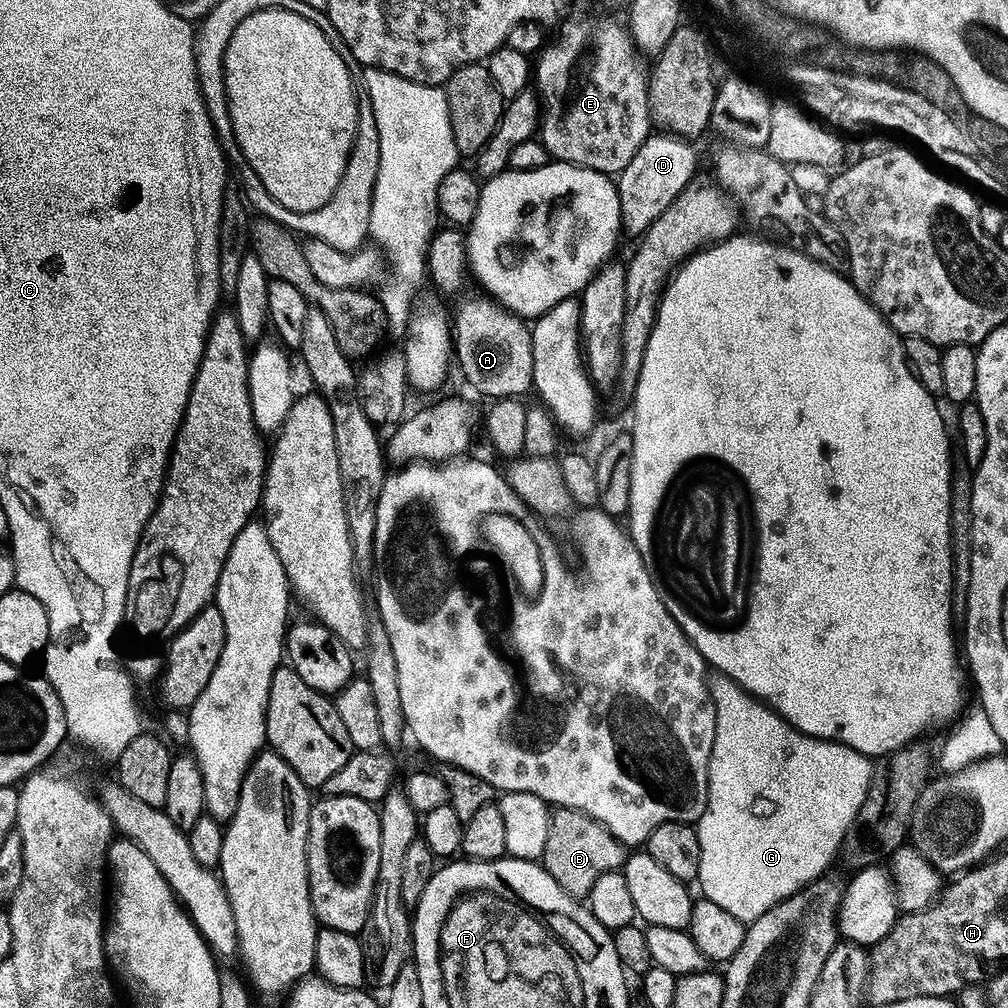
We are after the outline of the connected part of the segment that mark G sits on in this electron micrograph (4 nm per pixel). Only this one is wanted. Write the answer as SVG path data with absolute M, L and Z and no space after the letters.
M720 698L715 701L716 733L712 753L708 759L708 807L700 819L695 821L694 827L698 834L698 842L702 846L698 885L700 884L701 890L704 891L701 892L703 899L718 902L718 906L722 906L722 910L730 910L734 918L751 922L758 919L766 910L770 910L778 901L799 892L805 884L811 884L813 880L820 879L829 871L828 863L835 856L837 859L844 837L855 825L852 823L855 822L856 815L859 814L860 807L868 796L868 787L872 784L873 761L863 752L841 744L838 740L820 740L817 736L807 736L805 732L797 732L779 714L769 711L761 701L755 698L743 699L721 700Z

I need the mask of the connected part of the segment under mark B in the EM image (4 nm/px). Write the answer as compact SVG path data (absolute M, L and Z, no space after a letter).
M557 807L549 815L542 863L550 878L554 878L554 882L558 882L558 886L562 886L570 896L588 897L594 882L598 882L602 874L623 869L625 859L626 845L586 813Z

